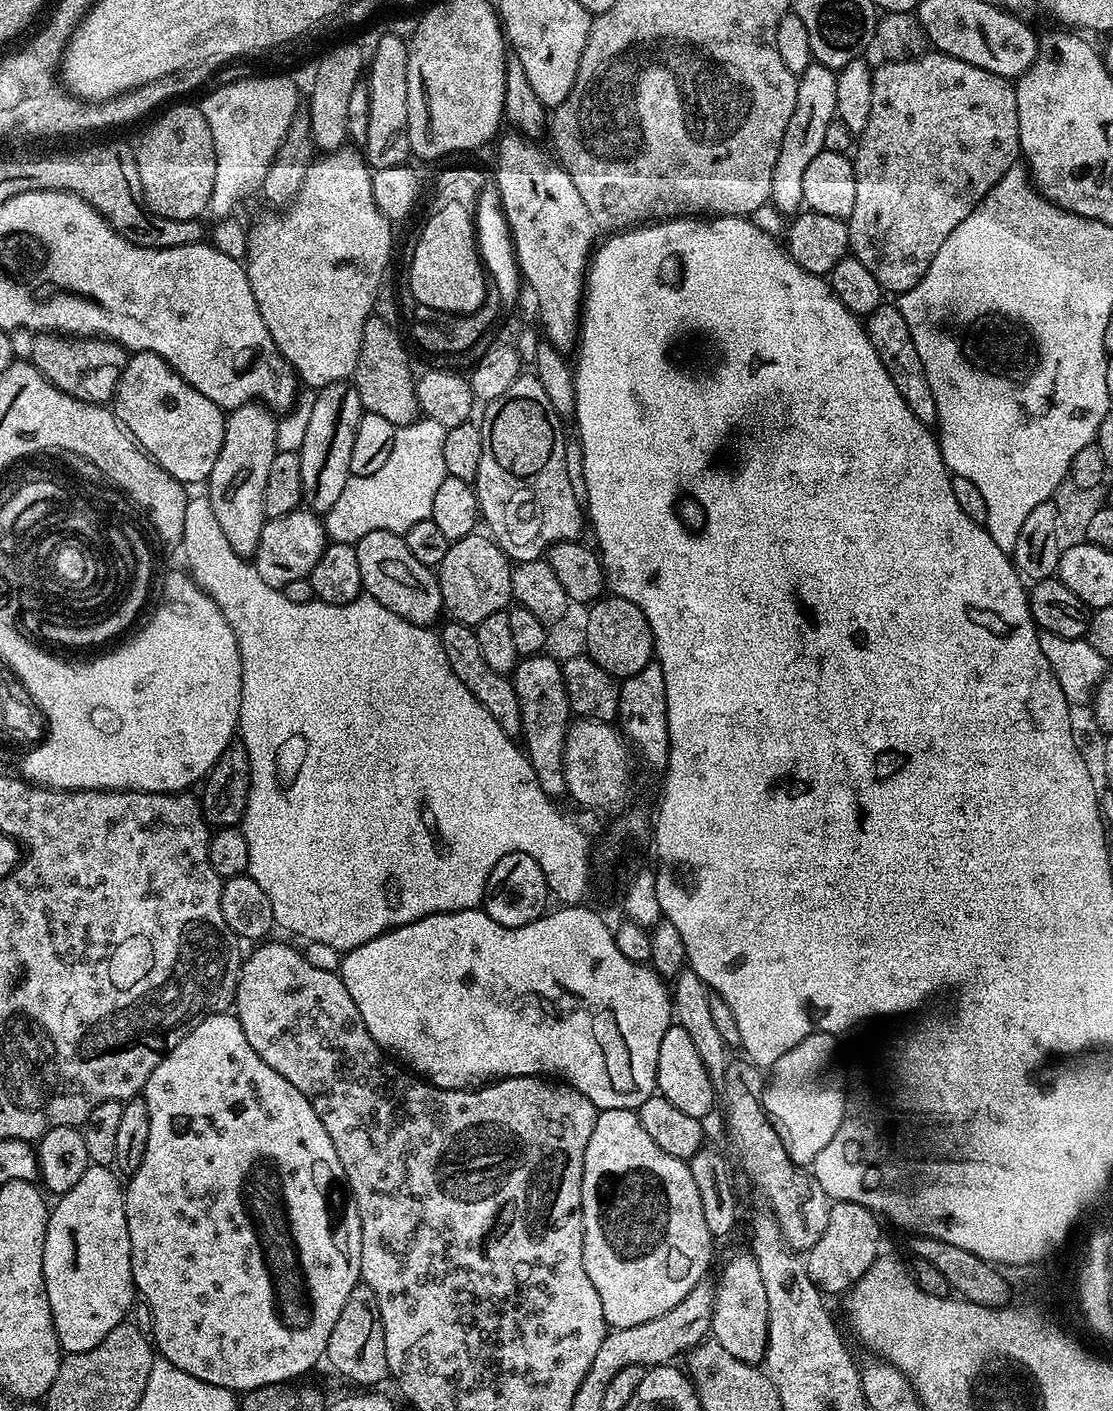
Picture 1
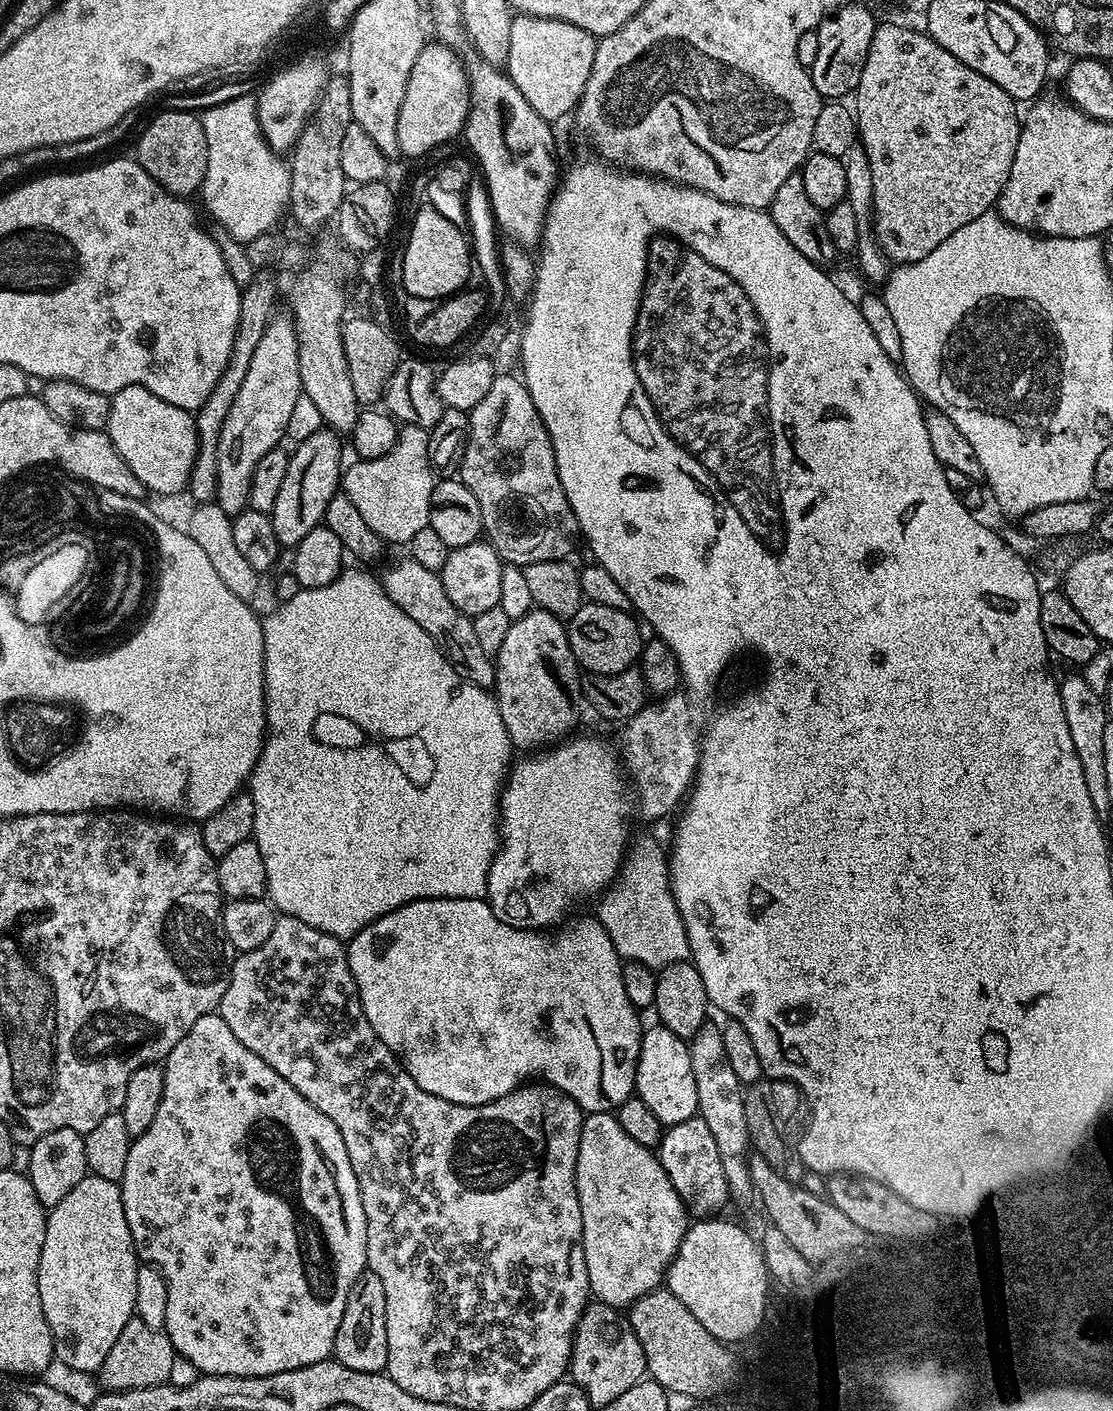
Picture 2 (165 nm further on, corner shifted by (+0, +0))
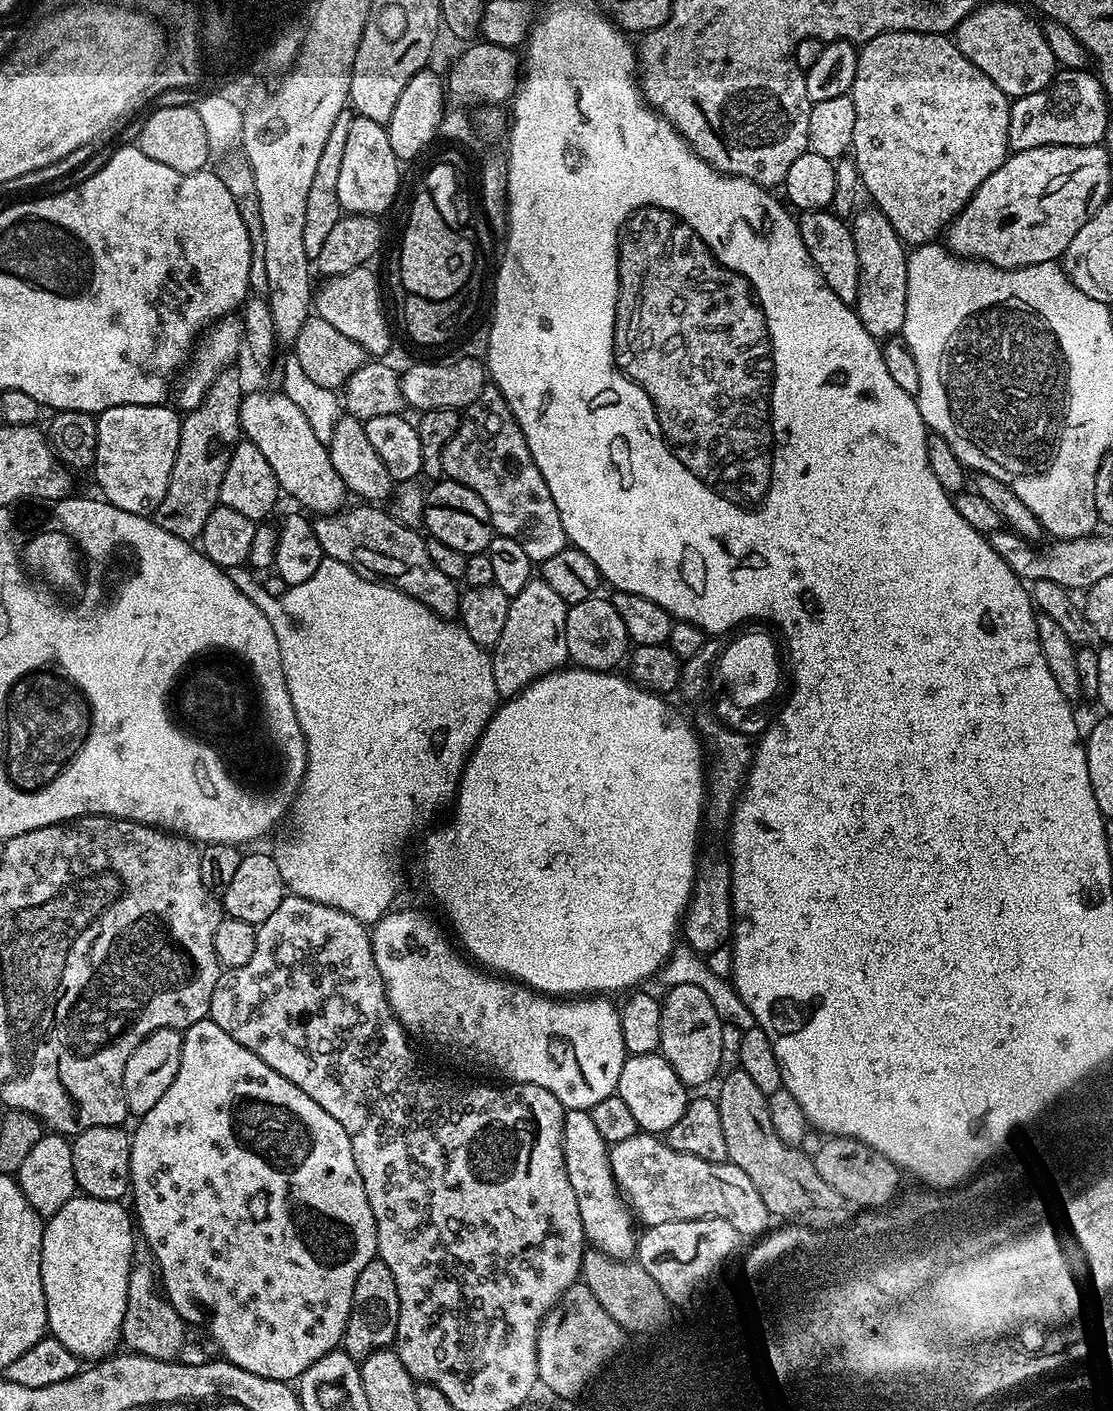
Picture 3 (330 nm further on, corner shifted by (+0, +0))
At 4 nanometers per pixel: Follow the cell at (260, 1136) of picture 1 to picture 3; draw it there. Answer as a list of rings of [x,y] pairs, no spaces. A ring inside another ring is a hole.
[[[211,1018],[194,1022],[194,1026],[183,1029],[183,1033],[182,1062],[178,1066],[178,1074],[174,1078],[174,1082],[170,1082],[170,1090],[166,1090],[166,1094],[162,1094],[162,1098],[158,1098],[158,1102],[148,1113],[139,1117],[137,1124],[140,1125],[137,1126],[136,1132],[131,1133],[130,1174],[132,1175],[132,1182],[130,1185],[130,1200],[136,1203],[134,1220],[138,1225],[138,1232],[142,1240],[142,1235],[144,1235],[149,1250],[156,1255],[154,1264],[158,1269],[159,1279],[162,1281],[163,1295],[168,1303],[174,1306],[174,1310],[182,1317],[185,1325],[197,1324],[198,1327],[205,1328],[212,1335],[213,1342],[220,1347],[219,1355],[223,1359],[229,1360],[234,1366],[242,1366],[242,1370],[250,1370],[250,1374],[258,1374],[262,1378],[296,1382],[299,1381],[300,1375],[307,1368],[314,1362],[318,1362],[318,1358],[322,1358],[328,1352],[341,1347],[346,1322],[350,1318],[350,1306],[354,1298],[354,1282],[358,1282],[358,1274],[366,1267],[366,1262],[377,1259],[374,1210],[370,1210],[370,1202],[366,1198],[366,1190],[362,1186],[362,1174],[358,1174],[358,1166],[354,1166],[354,1150],[350,1150],[350,1138],[346,1134],[346,1130],[342,1130],[342,1122],[338,1122],[338,1118],[326,1114],[326,1110],[322,1110],[322,1106],[318,1106],[318,1102],[314,1102],[314,1098],[310,1098],[310,1094],[302,1094],[302,1090],[298,1090],[298,1086],[294,1086],[294,1082],[282,1078],[282,1074],[278,1074],[278,1070],[270,1070],[270,1066],[266,1066],[266,1062],[262,1062],[262,1058],[258,1058],[258,1054],[246,1050],[246,1046],[242,1046],[242,1042],[230,1038],[230,1034],[226,1034],[226,1030],[222,1030],[222,1026],[218,1026]]]

